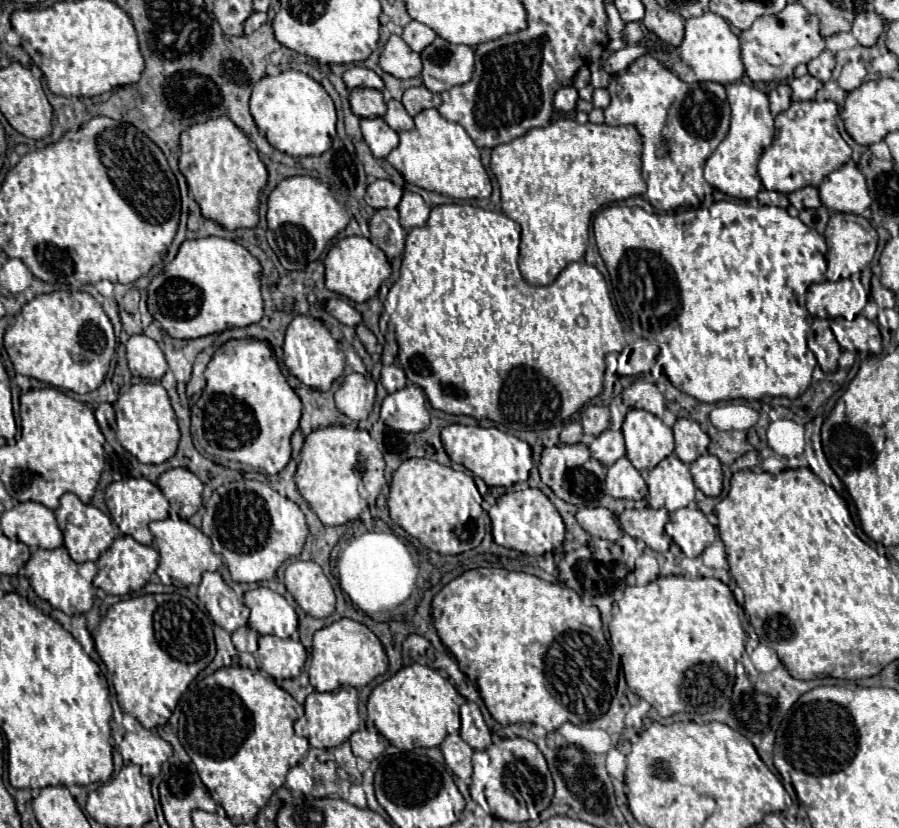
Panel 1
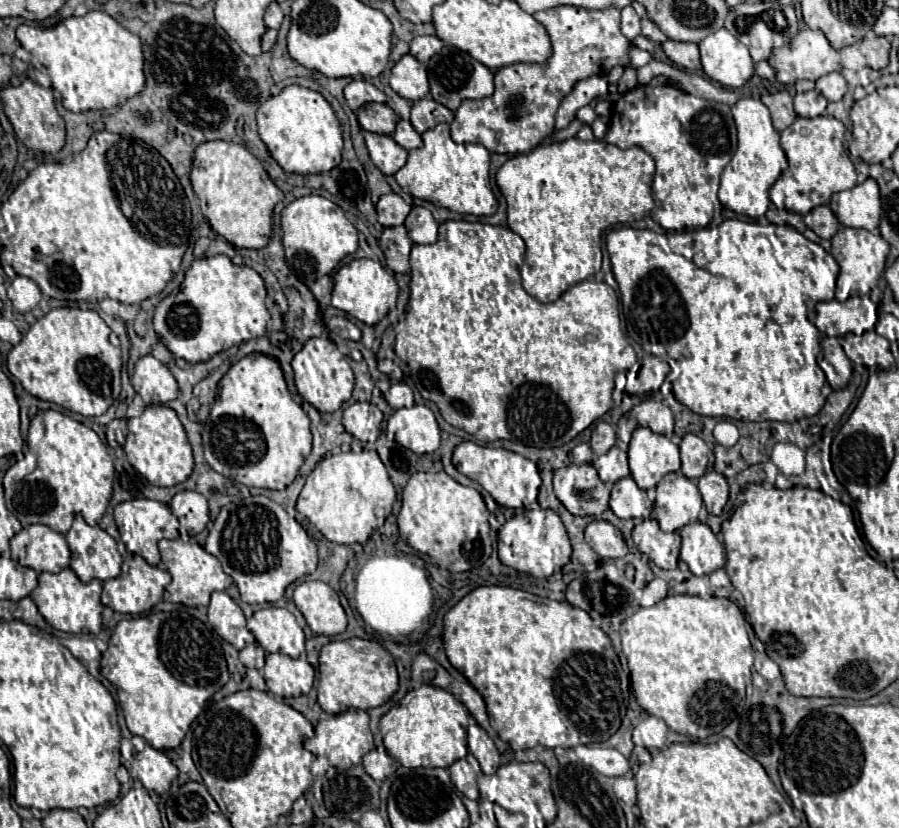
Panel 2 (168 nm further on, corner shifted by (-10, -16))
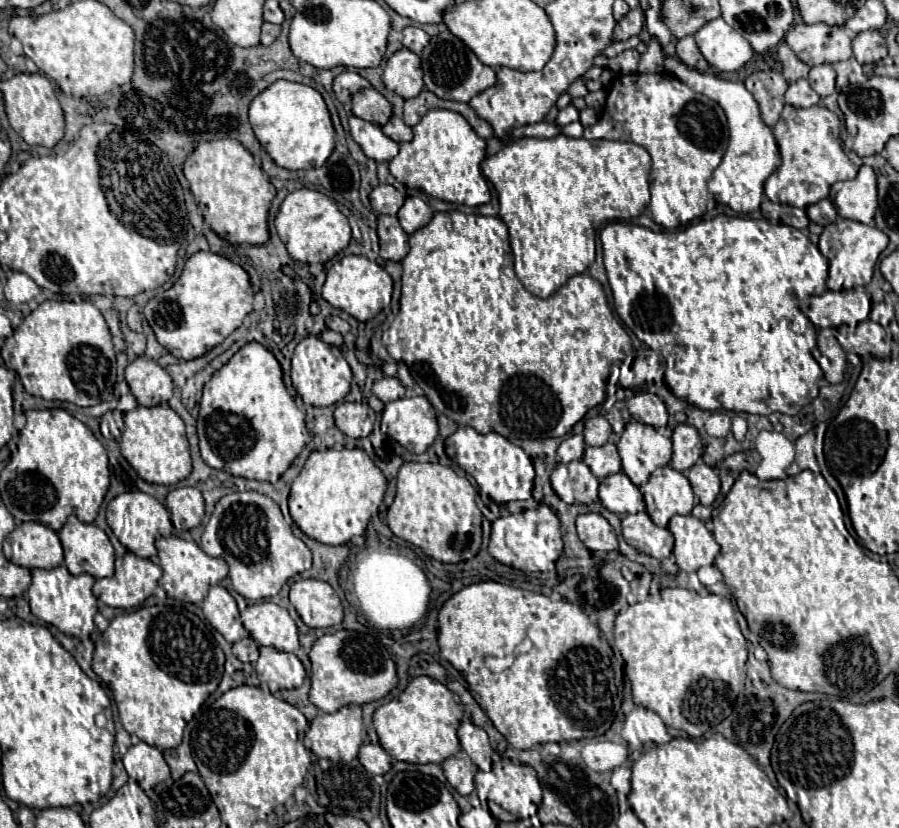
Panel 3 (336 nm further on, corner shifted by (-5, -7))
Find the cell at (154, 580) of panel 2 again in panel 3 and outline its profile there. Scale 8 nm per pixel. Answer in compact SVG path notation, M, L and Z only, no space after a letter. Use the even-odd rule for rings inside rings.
M127 553L123 565L117 567L113 577L97 579L93 595L109 607L133 609L141 607L147 597L153 595L163 571L149 559Z

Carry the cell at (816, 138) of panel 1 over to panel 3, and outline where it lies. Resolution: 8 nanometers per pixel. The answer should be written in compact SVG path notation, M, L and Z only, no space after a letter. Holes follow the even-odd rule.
M785 105L777 125L773 127L781 151L781 167L765 181L765 195L775 203L793 205L805 209L829 195L835 181L847 181L857 175L857 167L849 161L839 139L839 117L831 113L825 105L813 105L807 109L797 109Z

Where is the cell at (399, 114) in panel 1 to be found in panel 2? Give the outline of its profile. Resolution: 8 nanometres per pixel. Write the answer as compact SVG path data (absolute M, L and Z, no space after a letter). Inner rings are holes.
M398 120L396 124L396 132L392 136L404 150L412 150L412 148L420 148L422 146L422 136L412 128L410 122L406 120Z

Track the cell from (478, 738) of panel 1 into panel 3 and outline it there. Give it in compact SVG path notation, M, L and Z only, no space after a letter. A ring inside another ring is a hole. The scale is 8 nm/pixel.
M467 717L461 721L461 727L457 731L457 737L461 741L463 751L471 757L471 761L481 769L489 771L491 769L491 755L493 749L489 745L489 737L483 729L475 727Z

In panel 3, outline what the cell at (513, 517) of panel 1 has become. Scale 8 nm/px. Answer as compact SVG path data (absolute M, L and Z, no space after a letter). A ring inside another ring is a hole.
M545 503L535 509L527 509L523 513L499 517L493 521L489 553L503 565L511 565L521 571L552 571L555 570L563 548L559 519Z

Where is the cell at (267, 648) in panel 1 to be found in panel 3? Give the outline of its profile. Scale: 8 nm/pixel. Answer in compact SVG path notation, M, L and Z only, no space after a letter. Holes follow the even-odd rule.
M259 647L261 655L255 665L255 673L273 689L295 689L305 679L303 663L293 653L283 653L273 647Z

